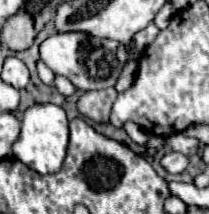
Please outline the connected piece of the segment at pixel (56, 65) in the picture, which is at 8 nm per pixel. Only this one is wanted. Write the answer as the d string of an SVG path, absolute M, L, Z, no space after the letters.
M66 32L66 34L52 34L46 42L40 46L40 58L42 62L54 72L64 78L68 78L78 90L88 92L88 90L102 90L108 86L114 86L116 80L122 74L122 68L130 60L140 58L140 50L136 48L134 40L130 44L120 44L114 40L104 40L104 38L92 38L82 32Z

